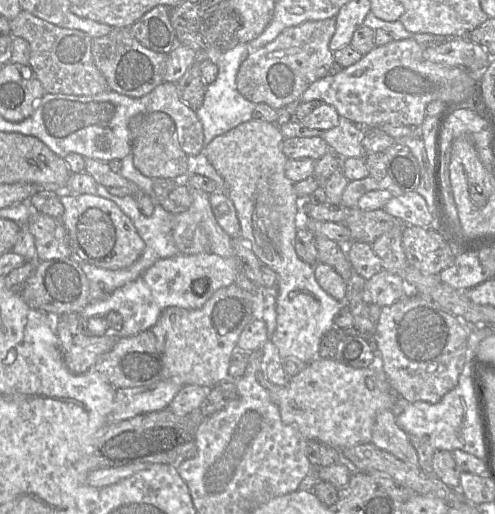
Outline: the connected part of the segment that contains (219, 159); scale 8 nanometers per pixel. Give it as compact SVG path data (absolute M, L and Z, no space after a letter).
M249 120L225 134L215 137L204 148L209 162L225 180L227 195L232 200L239 220L241 239L250 247L262 265L277 273L278 296L276 301L277 325L271 340L283 358L295 357L309 363L318 357L322 336L334 326L336 314L346 305L328 294L317 282L314 265L304 262L295 251L295 237L302 226L302 201L294 190L294 182L286 177L285 164L288 160L283 152L284 137L276 123Z

